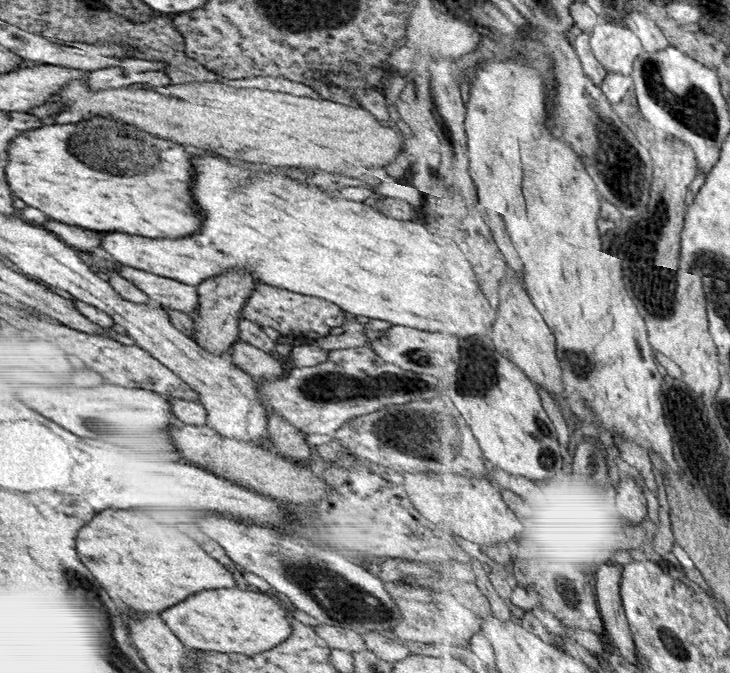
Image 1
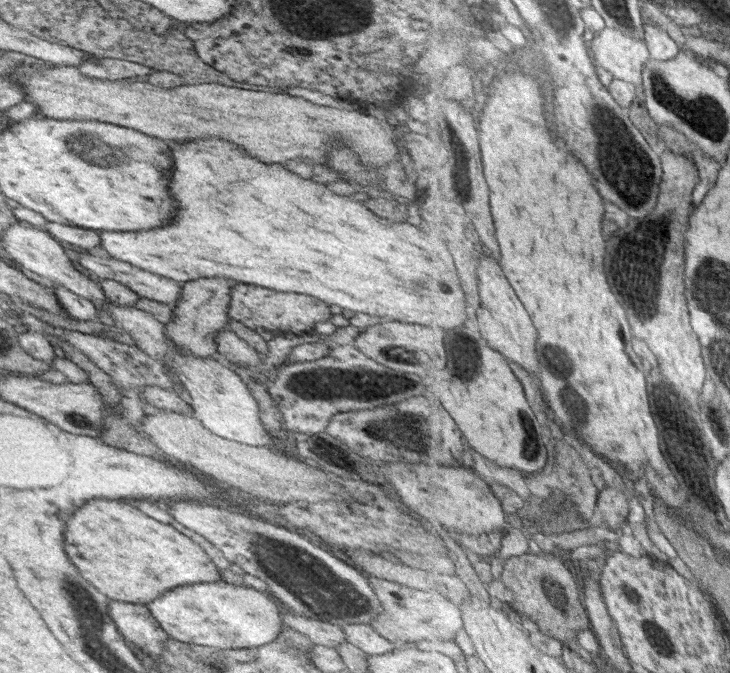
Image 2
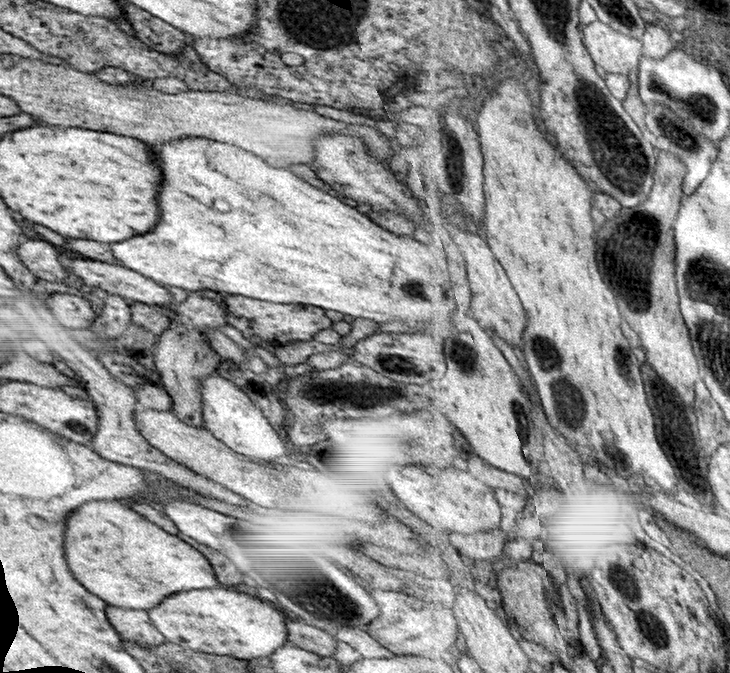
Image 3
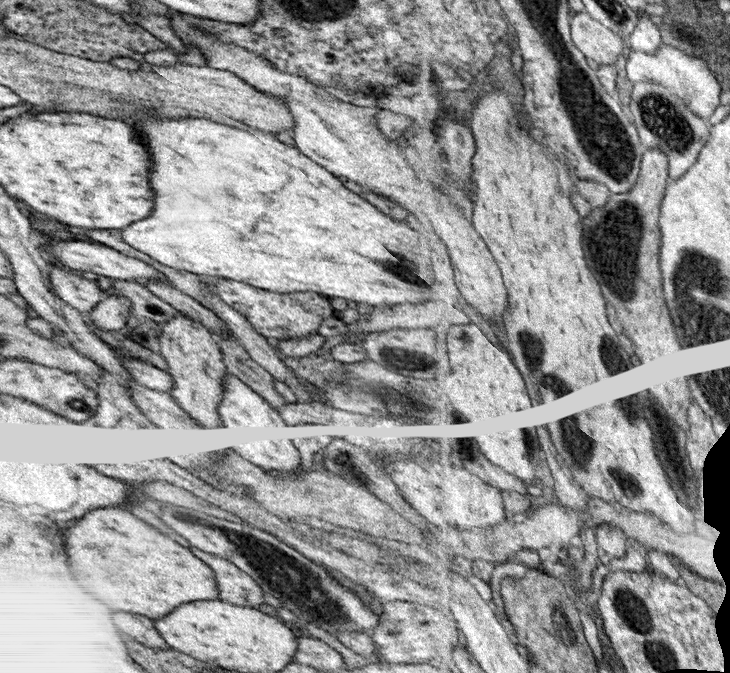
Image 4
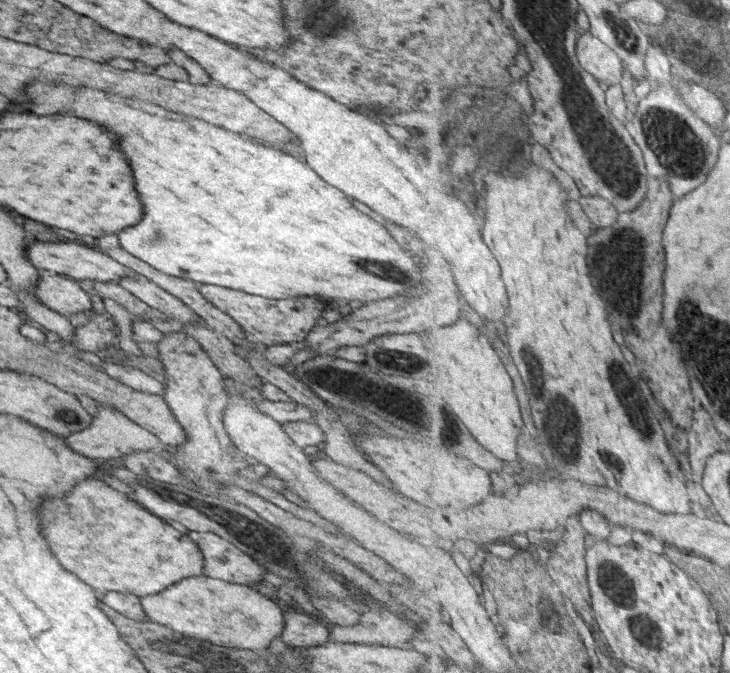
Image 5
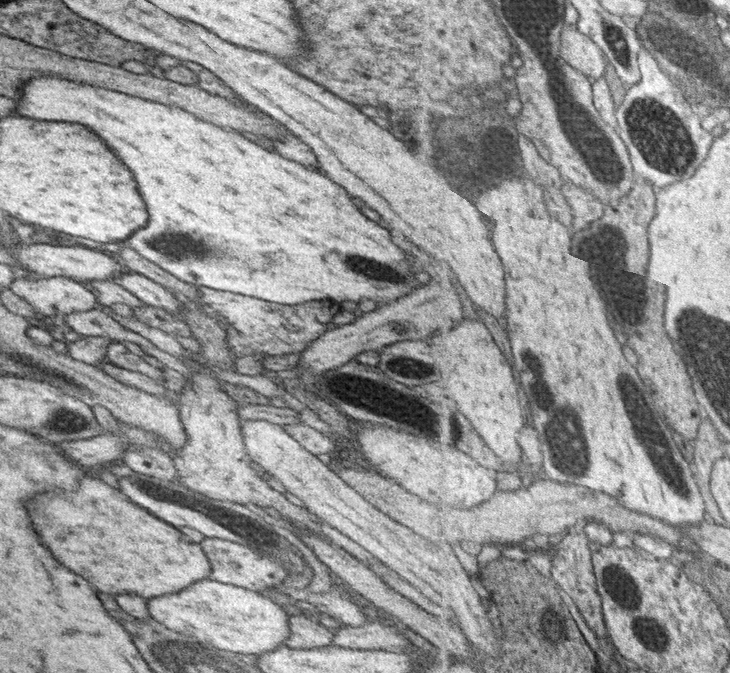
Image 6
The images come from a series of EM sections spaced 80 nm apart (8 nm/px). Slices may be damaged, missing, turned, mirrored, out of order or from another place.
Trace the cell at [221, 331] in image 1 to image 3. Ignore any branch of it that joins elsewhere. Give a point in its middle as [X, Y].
[182, 359]

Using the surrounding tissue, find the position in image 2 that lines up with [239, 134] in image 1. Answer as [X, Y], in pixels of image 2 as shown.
[228, 130]

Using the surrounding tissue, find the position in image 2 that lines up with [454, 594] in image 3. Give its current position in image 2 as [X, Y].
[452, 585]

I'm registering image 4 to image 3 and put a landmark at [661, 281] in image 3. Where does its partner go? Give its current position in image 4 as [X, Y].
[652, 270]

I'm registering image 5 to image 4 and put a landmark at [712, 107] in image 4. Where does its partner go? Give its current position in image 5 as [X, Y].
[723, 128]

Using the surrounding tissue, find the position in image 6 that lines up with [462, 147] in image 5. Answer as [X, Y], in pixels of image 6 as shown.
[452, 142]

